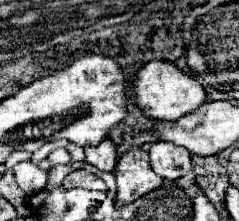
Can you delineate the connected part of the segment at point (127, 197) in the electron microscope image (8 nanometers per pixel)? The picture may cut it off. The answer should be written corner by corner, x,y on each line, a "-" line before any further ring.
142,147
126,151
114,169
118,183
118,205
134,203
138,197
158,189
164,181
156,175
148,163
148,153

